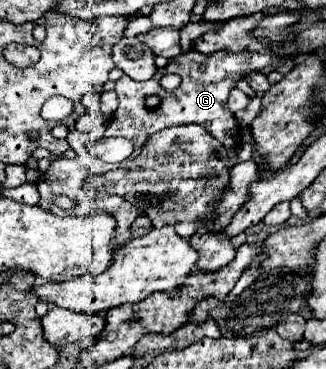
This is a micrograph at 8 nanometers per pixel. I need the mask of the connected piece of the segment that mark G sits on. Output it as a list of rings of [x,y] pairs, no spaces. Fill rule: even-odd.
[[[190,50],[180,58],[180,62],[170,62],[166,68],[157,70],[154,78],[150,78],[148,82],[134,82],[124,74],[116,80],[114,90],[118,94],[120,104],[118,104],[118,110],[114,112],[114,116],[112,116],[104,132],[104,138],[116,136],[130,138],[132,144],[134,144],[134,154],[129,158],[132,160],[140,154],[140,146],[146,142],[146,138],[152,136],[154,132],[162,130],[164,126],[198,122],[218,142],[232,148],[228,150],[228,156],[230,156],[230,161],[234,165],[237,163],[237,150],[233,148],[236,148],[234,140],[236,140],[236,134],[238,134],[238,124],[234,120],[234,114],[228,110],[228,94],[230,94],[232,88],[236,88],[238,80],[246,78],[252,70],[260,70],[260,68],[272,64],[272,62],[274,62],[274,56],[258,54],[258,52],[250,52],[250,50],[242,50],[242,52],[220,50],[220,52],[214,52],[214,54],[200,54],[196,50]],[[200,62],[208,62],[208,68],[206,68],[204,74],[198,74]],[[166,73],[182,76],[182,84],[174,92],[166,92],[166,90],[160,88],[160,78]],[[154,94],[160,98],[160,104],[156,108],[148,108],[146,98],[154,96]]]

